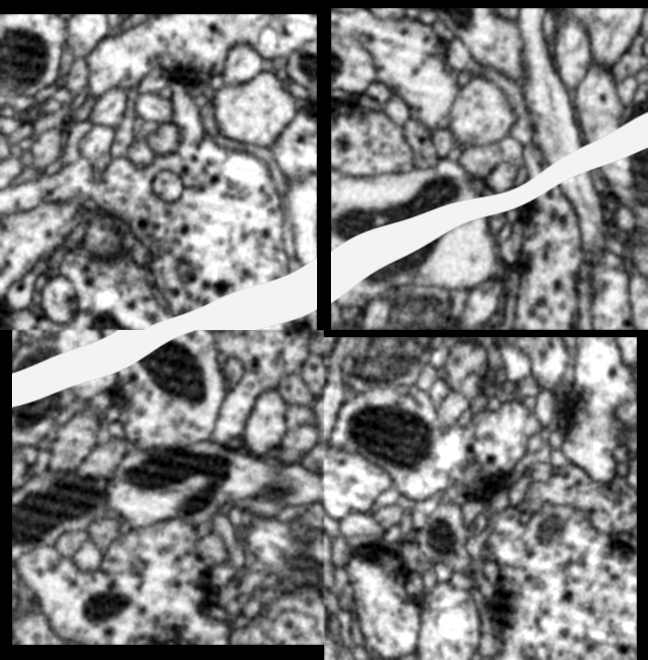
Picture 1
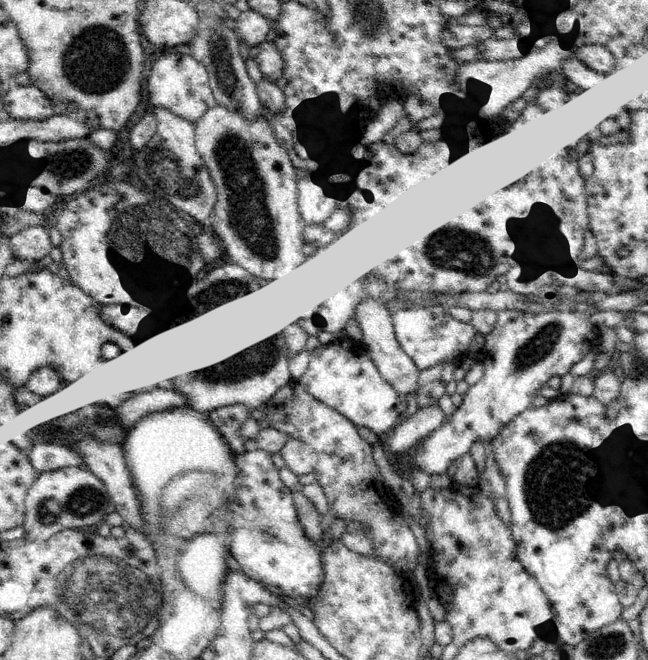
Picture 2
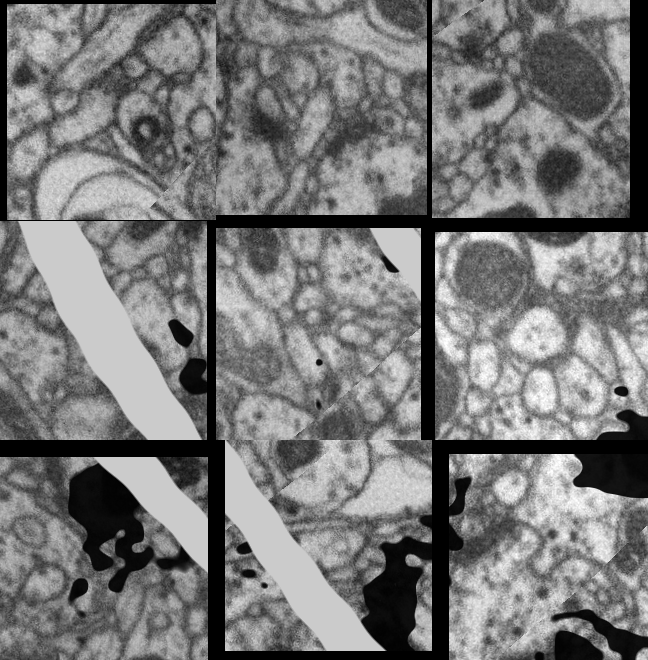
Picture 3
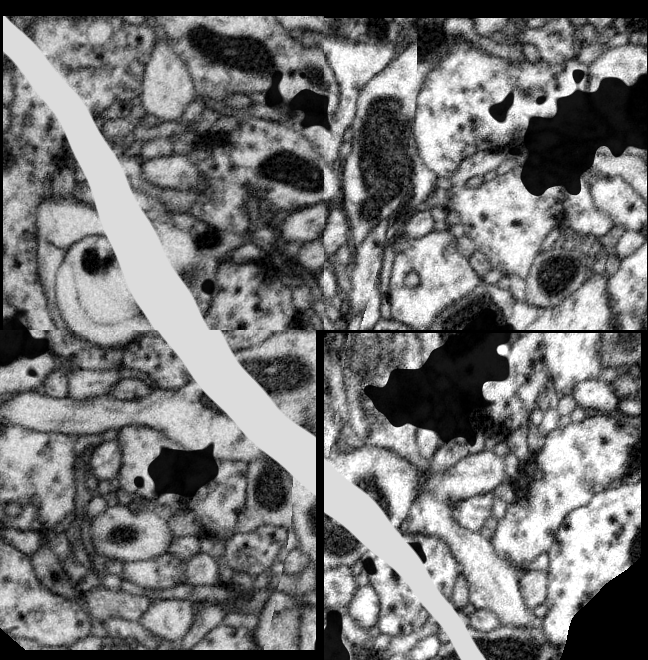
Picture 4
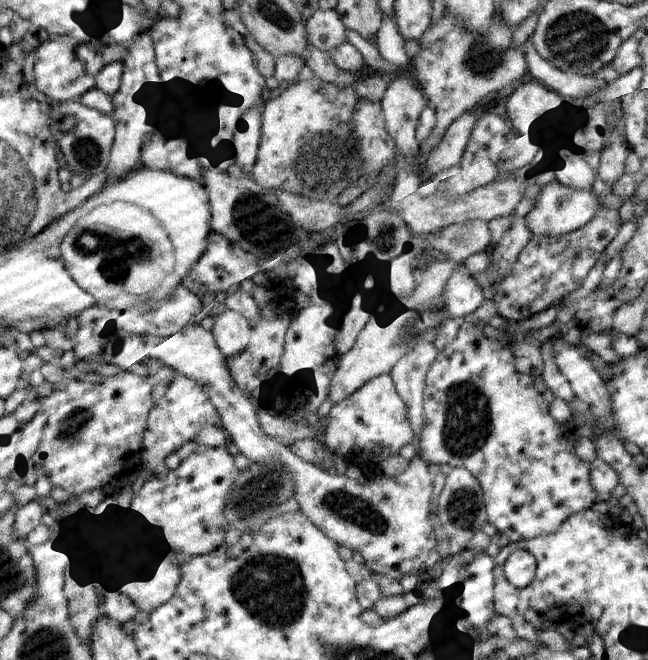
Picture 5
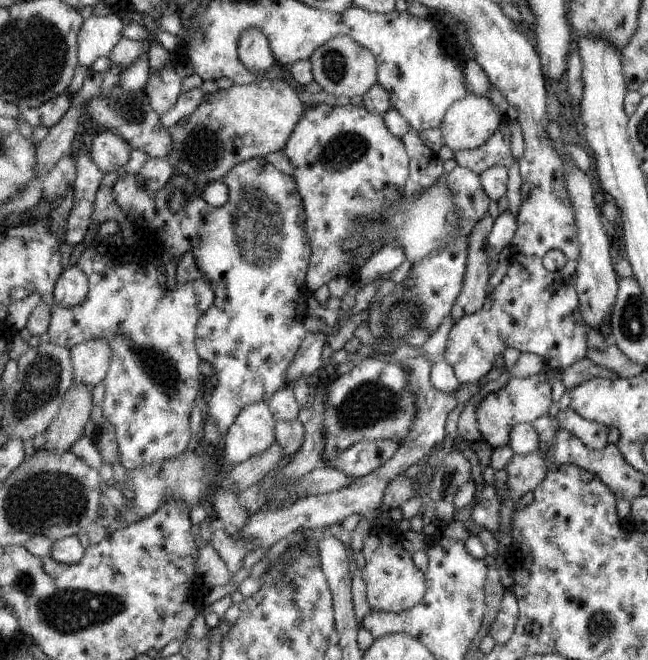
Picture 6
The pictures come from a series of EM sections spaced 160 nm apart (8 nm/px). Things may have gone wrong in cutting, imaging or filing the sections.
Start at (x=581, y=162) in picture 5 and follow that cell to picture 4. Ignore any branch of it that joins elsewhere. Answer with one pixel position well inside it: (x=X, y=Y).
(x=364, y=609)

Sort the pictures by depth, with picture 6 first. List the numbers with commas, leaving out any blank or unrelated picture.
6, 1, 4, 3, 5, 2

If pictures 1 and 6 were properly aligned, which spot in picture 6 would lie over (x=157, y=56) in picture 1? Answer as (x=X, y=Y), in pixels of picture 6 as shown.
(x=171, y=58)

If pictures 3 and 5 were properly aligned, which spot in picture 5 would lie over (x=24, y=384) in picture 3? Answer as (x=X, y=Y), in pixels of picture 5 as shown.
(x=369, y=161)

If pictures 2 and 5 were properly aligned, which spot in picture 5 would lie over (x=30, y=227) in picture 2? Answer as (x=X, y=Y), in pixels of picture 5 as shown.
(x=302, y=46)

